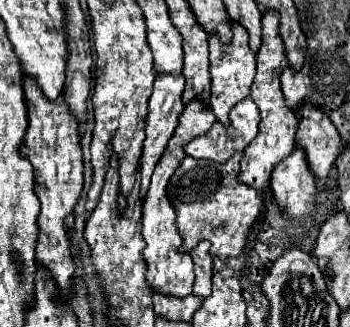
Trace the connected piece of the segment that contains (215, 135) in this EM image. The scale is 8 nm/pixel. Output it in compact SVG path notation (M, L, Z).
M244 98L230 110L230 126L216 120L204 136L190 140L186 154L192 158L226 162L234 152L242 152L254 140L258 134L258 122L258 106L252 98Z

